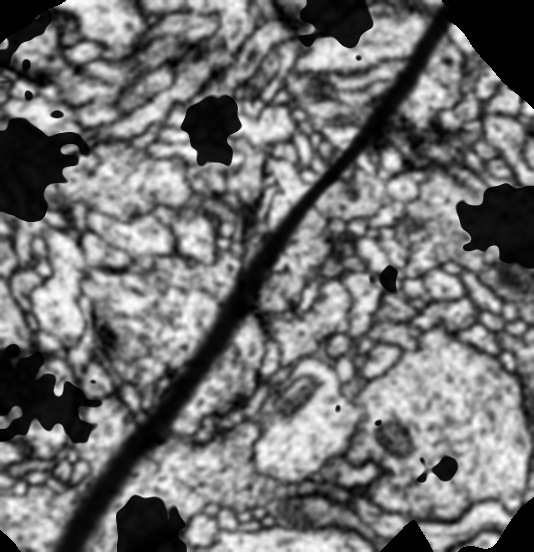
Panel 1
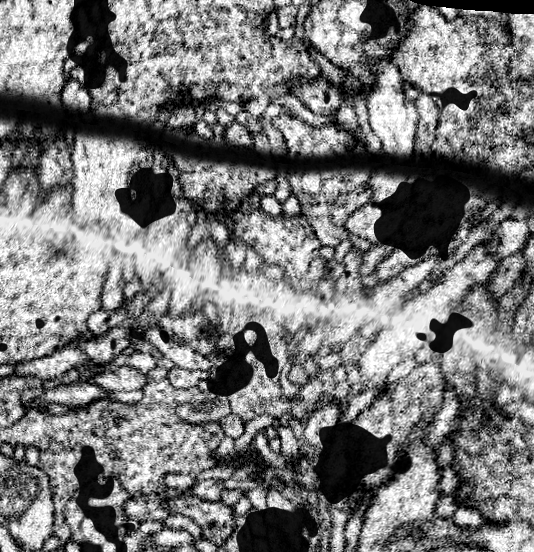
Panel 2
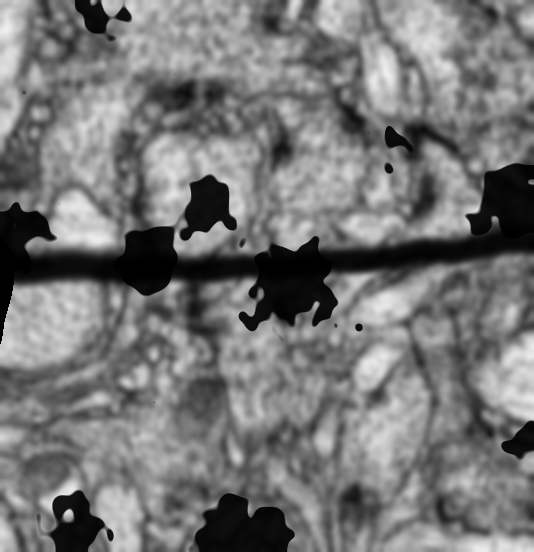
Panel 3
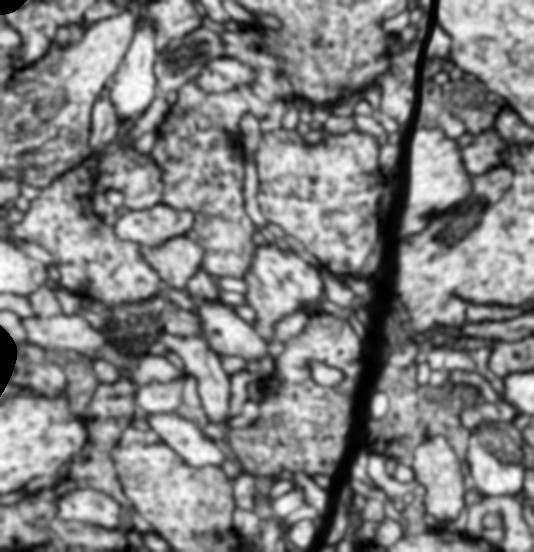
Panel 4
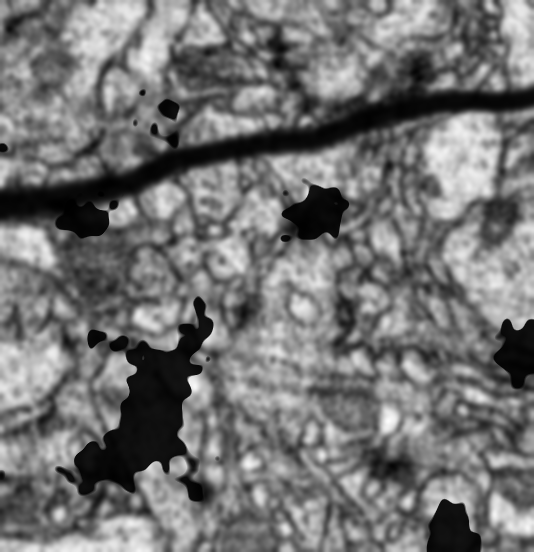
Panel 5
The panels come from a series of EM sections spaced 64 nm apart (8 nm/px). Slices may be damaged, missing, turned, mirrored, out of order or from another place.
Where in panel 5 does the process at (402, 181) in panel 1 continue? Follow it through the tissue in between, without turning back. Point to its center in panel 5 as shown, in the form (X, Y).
(312, 433)

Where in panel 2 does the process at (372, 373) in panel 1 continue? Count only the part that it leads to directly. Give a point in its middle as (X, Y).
(111, 298)

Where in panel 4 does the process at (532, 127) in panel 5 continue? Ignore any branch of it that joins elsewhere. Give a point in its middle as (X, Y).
(482, 154)

